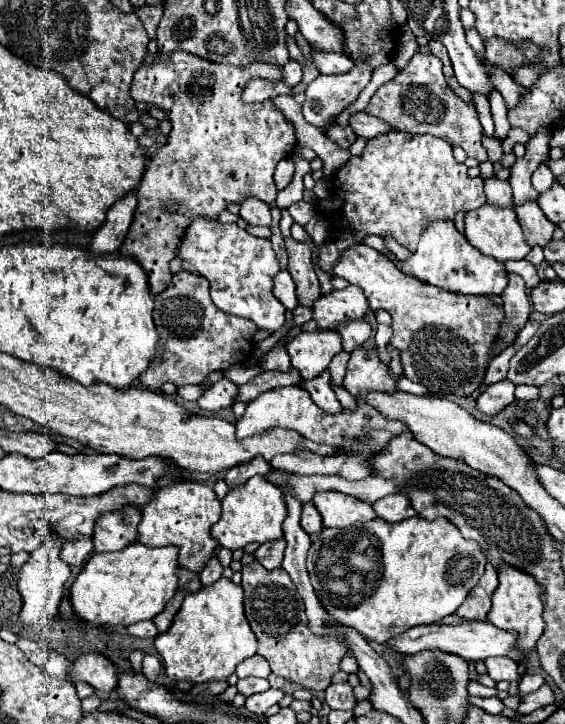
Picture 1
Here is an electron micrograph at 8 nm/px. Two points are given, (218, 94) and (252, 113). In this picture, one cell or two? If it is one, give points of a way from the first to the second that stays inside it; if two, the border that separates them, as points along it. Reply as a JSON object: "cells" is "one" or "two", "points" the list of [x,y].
{"cells":"one","points":[[232,111]]}

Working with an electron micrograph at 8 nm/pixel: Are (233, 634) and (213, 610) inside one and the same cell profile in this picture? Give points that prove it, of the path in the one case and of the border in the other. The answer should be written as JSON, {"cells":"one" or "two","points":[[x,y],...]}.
{"cells":"one","points":[[222,622]]}

